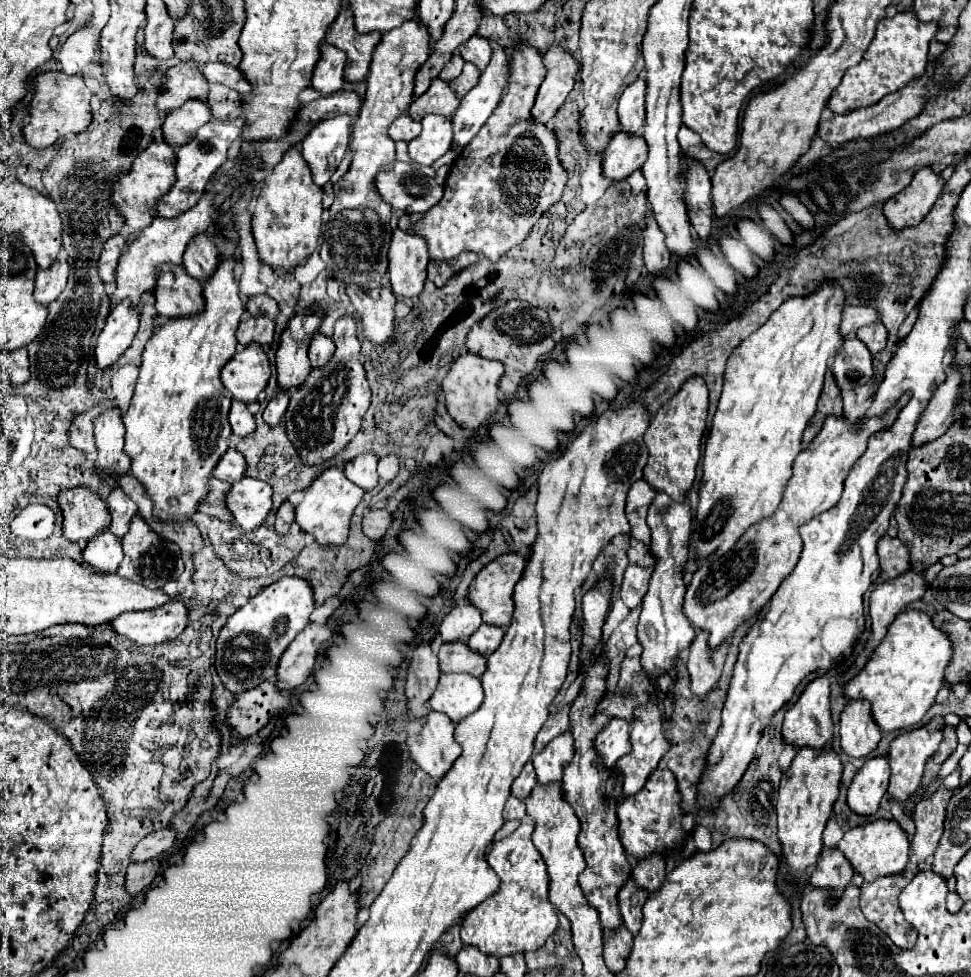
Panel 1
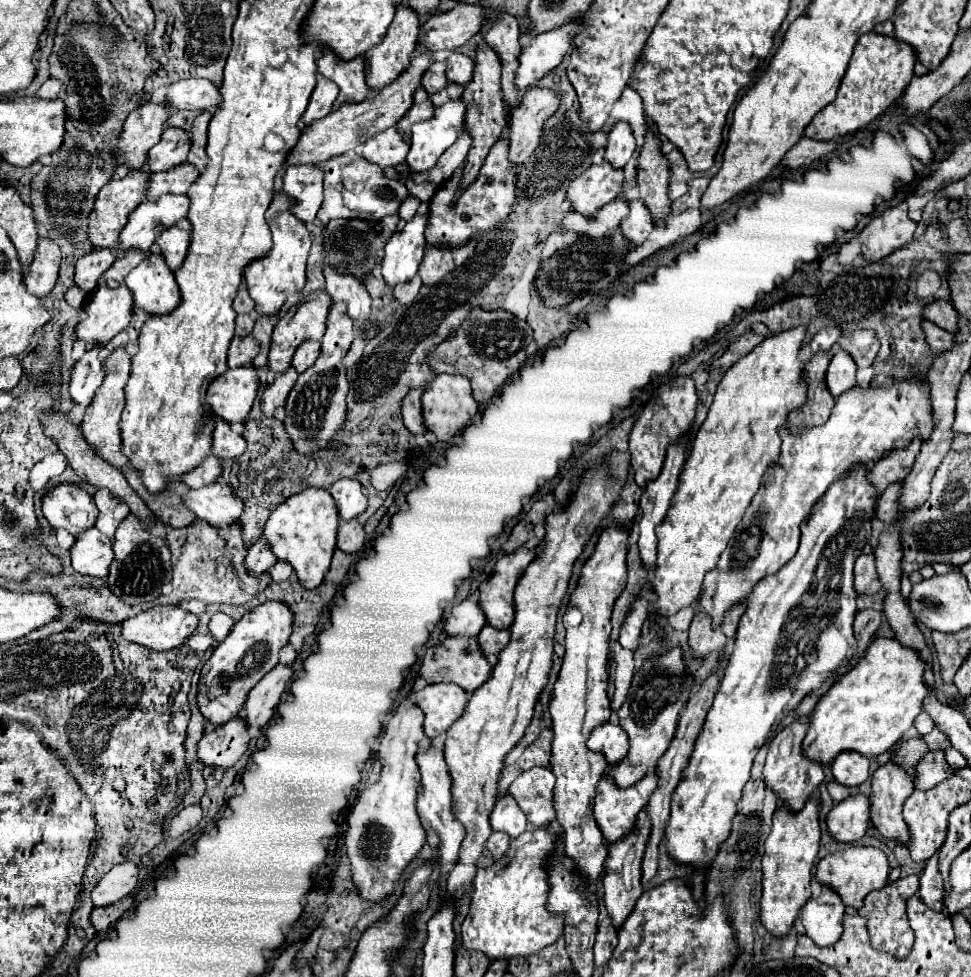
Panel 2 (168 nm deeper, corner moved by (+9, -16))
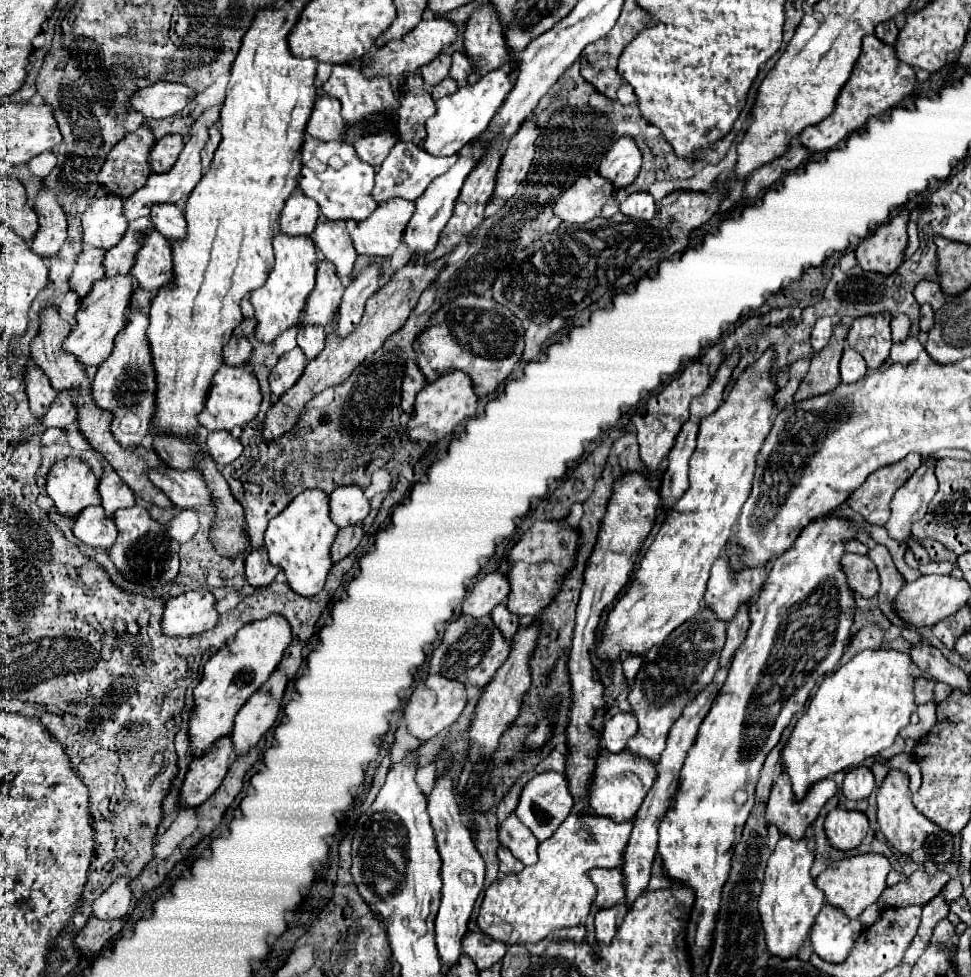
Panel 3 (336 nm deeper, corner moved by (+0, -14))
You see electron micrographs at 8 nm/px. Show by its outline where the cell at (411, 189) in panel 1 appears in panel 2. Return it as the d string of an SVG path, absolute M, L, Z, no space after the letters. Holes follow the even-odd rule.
M348 150L320 164L324 172L324 204L318 210L318 220L328 224L334 218L384 218L398 214L400 204L408 196L400 180L388 180L376 164L368 164L354 150Z

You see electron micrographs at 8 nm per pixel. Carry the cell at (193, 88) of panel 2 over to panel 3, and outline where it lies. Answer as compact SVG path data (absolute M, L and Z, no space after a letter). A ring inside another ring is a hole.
M157 82L141 88L129 102L129 110L143 112L147 118L167 118L181 112L195 100L195 90L183 82Z

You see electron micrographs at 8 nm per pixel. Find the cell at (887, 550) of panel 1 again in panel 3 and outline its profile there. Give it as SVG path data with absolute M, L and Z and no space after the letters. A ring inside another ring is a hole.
M847 554L845 562L841 564L845 566L849 586L855 594L861 594L863 598L871 598L879 592L879 574L869 556Z

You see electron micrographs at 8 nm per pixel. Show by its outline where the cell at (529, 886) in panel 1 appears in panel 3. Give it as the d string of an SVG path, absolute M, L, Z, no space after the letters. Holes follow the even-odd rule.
M569 814L567 820L557 828L557 832L543 840L539 844L539 862L533 866L525 866L523 872L519 874L505 874L497 878L487 890L485 898L481 902L477 926L481 928L483 934L491 936L497 942L503 942L507 946L511 944L537 944L543 938L547 938L551 932L559 928L573 928L579 926L581 920L587 918L595 886L587 878L587 872L591 868L617 868L623 862L623 850L627 846L631 834L631 822L625 824L615 824L613 820L607 820L603 816L593 816L589 818L577 818L577 814Z

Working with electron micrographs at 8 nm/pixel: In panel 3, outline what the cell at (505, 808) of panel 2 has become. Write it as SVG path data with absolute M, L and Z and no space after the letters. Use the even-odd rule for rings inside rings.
M511 812L505 822L499 826L499 842L507 846L515 858L519 858L523 864L535 864L537 862L537 844L539 840L533 838L533 832L517 820L517 814Z

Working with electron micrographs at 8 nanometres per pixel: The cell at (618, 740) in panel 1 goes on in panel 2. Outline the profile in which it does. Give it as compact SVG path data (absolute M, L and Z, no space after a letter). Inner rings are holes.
M606 722L592 732L588 748L602 752L606 756L606 762L618 764L628 752L628 734L624 732L624 728Z

